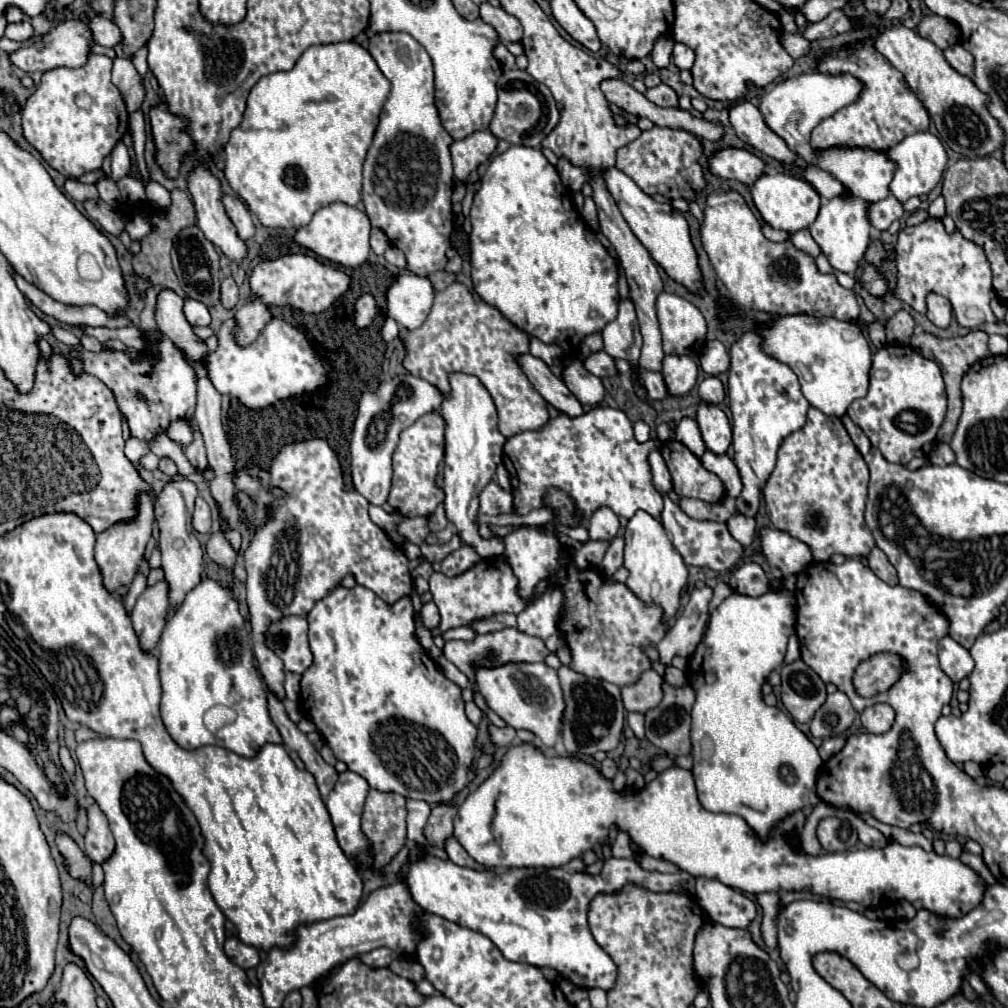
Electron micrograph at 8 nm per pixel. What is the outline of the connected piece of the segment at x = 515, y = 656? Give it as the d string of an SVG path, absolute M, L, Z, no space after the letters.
M503 628L499 632L491 632L491 634L479 634L475 640L471 642L463 642L463 640L449 640L443 646L443 654L449 662L453 662L463 674L469 676L469 680L473 682L473 670L477 666L501 666L505 662L543 662L545 656L549 654L549 650L545 648L545 642L541 638L533 638L527 636L523 632L519 632L517 628Z

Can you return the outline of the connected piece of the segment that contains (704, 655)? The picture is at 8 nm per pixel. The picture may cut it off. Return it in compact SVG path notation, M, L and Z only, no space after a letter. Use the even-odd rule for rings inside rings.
M771 590L759 598L733 592L711 612L705 636L691 654L687 666L689 684L697 692L691 712L691 744L693 776L699 792L699 802L709 812L727 812L745 818L759 838L767 838L767 834L773 830L771 826L781 822L787 814L819 802L815 780L823 760L817 748L785 712L767 706L761 694L761 686L767 676L783 664L787 640L793 634L795 624L793 606L795 598L787 590ZM743 806L759 810L763 814L741 814Z

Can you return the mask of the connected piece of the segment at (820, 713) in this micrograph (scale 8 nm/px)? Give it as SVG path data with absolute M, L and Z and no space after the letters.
M843 692L829 694L825 704L817 710L815 718L811 720L811 734L817 738L829 738L845 732L853 720L855 720L855 710L849 702L849 698Z

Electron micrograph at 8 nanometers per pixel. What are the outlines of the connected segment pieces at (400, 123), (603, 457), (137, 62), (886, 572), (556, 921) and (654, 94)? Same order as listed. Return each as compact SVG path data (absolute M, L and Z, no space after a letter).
M383 32L369 38L369 52L379 64L385 78L391 82L391 94L381 110L379 126L373 144L363 164L363 204L373 226L381 228L393 246L405 252L407 270L427 276L445 268L445 250L449 248L449 234L453 230L451 192L453 192L453 164L449 158L449 142L453 138L441 126L433 100L433 64L425 48L405 32Z
M595 406L587 412L583 412L577 418L571 418L563 412L559 412L555 418L549 418L549 422L541 430L525 430L511 438L507 438L503 446L503 460L511 464L511 482L513 482L513 512L515 514L527 514L533 508L543 506L543 494L549 486L565 490L577 504L577 512L583 516L583 522L587 522L599 506L609 506L617 516L631 518L637 510L649 510L655 518L661 516L661 494L653 490L647 454L653 450L653 442L639 444L631 432L629 418L615 408L603 408Z
M145 45L143 48L138 50L132 58L133 64L140 74L142 81L144 80L145 74L148 71L147 54L147 45Z
M877 546L869 552L867 562L869 562L869 568L873 570L873 574L877 574L883 582L887 582L889 586L897 586L897 584L899 584L895 568L891 566L891 562L887 560L887 556L885 556Z
M431 854L423 856L421 860L411 860L403 868L405 882L409 884L411 896L419 906L423 906L425 912L437 914L445 920L457 922L461 926L469 926L471 930L477 930L493 940L493 944L501 950L501 954L511 962L525 962L537 968L549 966L557 970L563 978L571 980L575 986L591 990L611 990L615 976L617 976L617 964L611 960L611 956L595 942L591 936L589 924L587 924L587 910L589 902L597 894L613 894L619 892L625 884L635 884L651 892L677 892L677 894L695 894L695 878L687 872L675 872L675 874L661 874L661 872L647 872L637 862L625 860L625 858L609 858L603 864L601 874L589 876L583 872L569 874L563 868L517 868L507 872L495 872L495 870L469 870L463 866L453 864L451 860L439 860Z
M659 84L659 86L655 86L655 88L649 88L647 92L645 92L645 96L653 102L653 104L657 104L657 106L663 106L663 108L669 108L669 106L677 106L677 92L671 88L671 86L667 86L667 84Z

